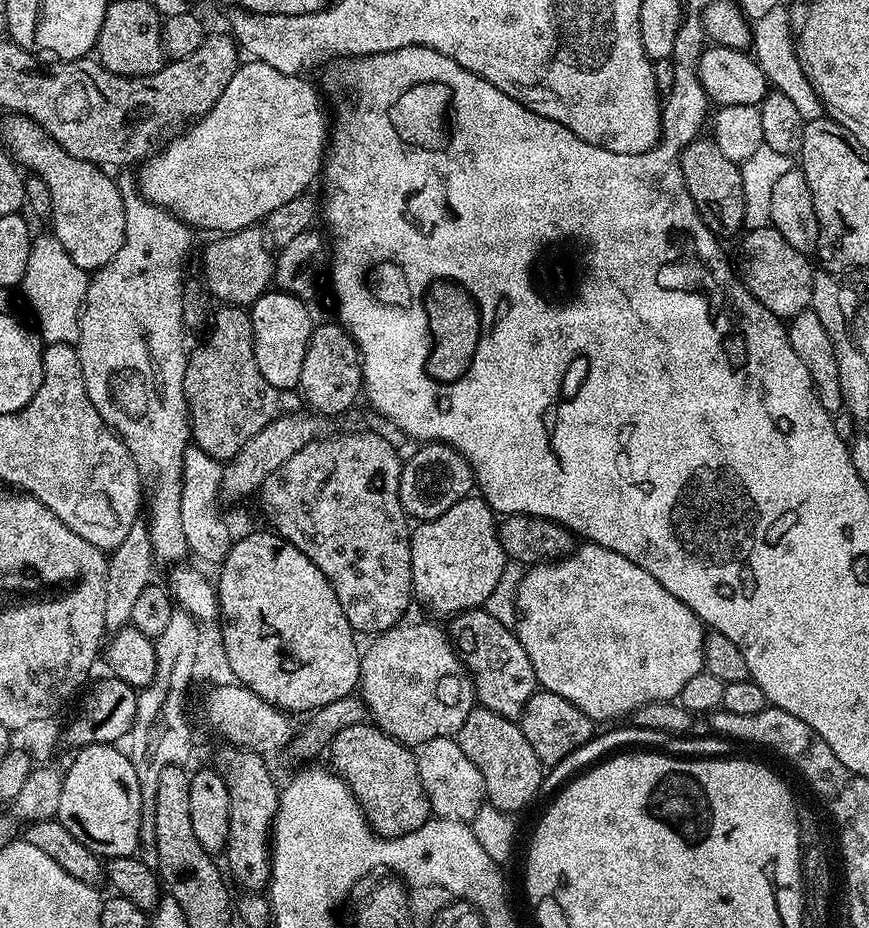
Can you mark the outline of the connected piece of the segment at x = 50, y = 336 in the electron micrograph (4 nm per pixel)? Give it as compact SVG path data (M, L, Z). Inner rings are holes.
M45 232L33 237L30 262L27 263L20 290L38 320L39 335L47 345L74 344L80 336L80 310L89 279L89 275L70 258L56 236Z

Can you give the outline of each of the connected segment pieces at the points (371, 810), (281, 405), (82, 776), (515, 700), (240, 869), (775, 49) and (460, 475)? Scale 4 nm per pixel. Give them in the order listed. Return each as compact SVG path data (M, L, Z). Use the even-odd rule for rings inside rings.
M365 722L339 732L332 740L331 752L332 771L346 781L377 836L405 836L428 821L428 799L418 774L416 753L409 745L387 736L375 723Z
M220 306L210 320L212 333L205 344L188 353L184 397L188 403L190 436L205 454L221 462L232 459L258 430L271 420L299 409L301 397L295 391L270 386L258 370L252 345L252 317L243 307Z
M115 743L90 744L81 747L69 768L63 769L61 797L55 819L60 821L86 850L101 858L114 856L135 856L140 844L140 812L145 811L142 802L142 790L138 782L138 774L134 774L132 760L127 751L121 750Z
M484 608L458 612L451 617L450 624L452 646L472 675L479 707L494 710L494 714L502 714L507 720L519 721L526 702L530 702L538 685L534 666L530 666L530 658L526 658L526 650L522 650L522 642L515 631Z
M229 743L220 747L224 748L217 750L214 767L226 782L226 794L230 794L226 872L246 891L263 893L272 878L272 821L280 809L280 788L264 761L267 759L261 753L252 752L249 748L237 748Z
M780 5L770 10L765 17L753 23L752 56L769 83L790 99L798 114L801 115L805 123L823 119L826 109L820 98L802 70L801 63L798 62L795 36L792 35L791 13L785 5Z
M424 442L417 448L420 449L403 461L400 470L400 505L413 521L423 522L446 514L454 502L462 502L462 498L473 495L474 477L468 459L449 444Z

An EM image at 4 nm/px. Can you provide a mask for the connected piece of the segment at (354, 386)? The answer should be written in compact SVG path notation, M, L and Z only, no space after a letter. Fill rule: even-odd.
M339 322L317 323L306 346L306 359L302 362L302 378L298 392L303 403L313 413L335 418L342 415L356 399L361 399L363 382L360 351L352 335Z

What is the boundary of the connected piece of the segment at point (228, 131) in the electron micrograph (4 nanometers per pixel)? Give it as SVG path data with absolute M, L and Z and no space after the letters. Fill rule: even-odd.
M249 59L247 62L241 63L234 74L234 78L230 78L229 84L226 85L226 90L222 90L222 98L218 98L216 105L205 116L201 116L199 120L191 121L183 131L173 135L159 151L139 165L139 195L146 197L151 204L156 204L159 208L168 209L193 229L209 228L210 231L216 232L215 234L241 232L244 228L250 228L267 221L269 214L278 210L278 206L290 202L290 198L298 198L304 192L309 191L315 180L317 183L324 167L326 149L330 143L330 116L324 113L324 104L320 101L315 86L304 79L308 78L303 75L282 74L282 70L274 70L274 66L266 66L266 62L261 60Z

